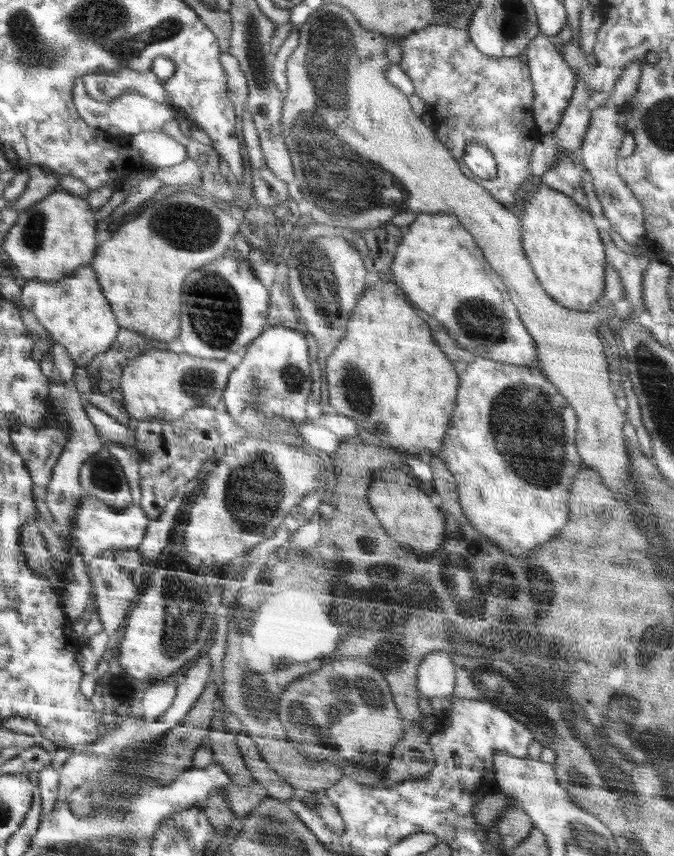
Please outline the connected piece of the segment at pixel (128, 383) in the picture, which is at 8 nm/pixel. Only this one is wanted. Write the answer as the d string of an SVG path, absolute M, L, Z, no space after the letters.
M169 349L150 350L128 362L120 381L120 388L110 396L123 403L130 416L128 428L135 431L140 421L161 419L179 420L196 407L212 407L223 401L224 388L234 367L229 360L204 359L190 354L174 353Z

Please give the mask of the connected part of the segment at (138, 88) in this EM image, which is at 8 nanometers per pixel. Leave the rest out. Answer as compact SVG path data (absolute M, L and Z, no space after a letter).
M121 68L112 72L88 73L88 76L82 77L82 86L85 87L93 103L114 102L116 98L128 92L136 92L148 100L154 100L158 104L177 110L168 92L164 90L163 81L151 70L138 72Z

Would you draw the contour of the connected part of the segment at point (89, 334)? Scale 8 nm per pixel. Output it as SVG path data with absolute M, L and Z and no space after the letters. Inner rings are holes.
M88 265L66 278L47 281L24 281L20 292L21 305L34 312L38 322L49 332L55 344L64 346L76 367L86 368L96 356L106 352L118 338L120 326L102 294L94 268Z

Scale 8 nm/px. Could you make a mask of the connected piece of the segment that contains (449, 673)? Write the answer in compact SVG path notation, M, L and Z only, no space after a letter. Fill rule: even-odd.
M427 654L417 670L417 689L425 697L449 698L455 687L455 666L449 654Z

